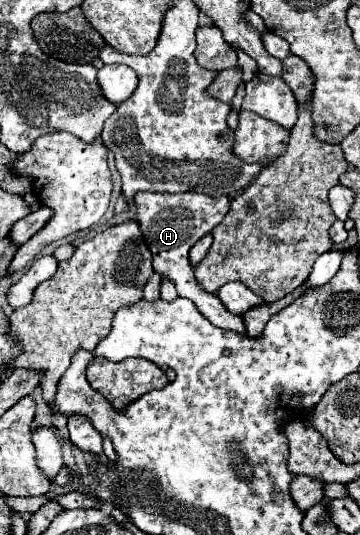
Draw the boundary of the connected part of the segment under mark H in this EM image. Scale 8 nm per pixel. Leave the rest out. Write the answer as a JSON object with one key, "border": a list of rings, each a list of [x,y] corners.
{"border":[[[141,191],[133,197],[133,205],[137,209],[135,221],[139,223],[141,231],[143,231],[143,239],[149,247],[149,251],[153,253],[153,269],[155,273],[159,273],[161,277],[167,277],[175,283],[179,297],[185,297],[189,301],[195,303],[195,307],[219,329],[229,329],[229,331],[237,331],[237,333],[245,333],[245,325],[243,319],[239,315],[229,313],[221,301],[217,299],[217,295],[205,293],[193,273],[193,267],[189,263],[189,249],[207,233],[213,231],[215,225],[219,225],[223,221],[223,217],[229,211],[229,197],[221,195],[221,197],[211,197],[211,195],[203,195],[203,193],[149,193],[149,191]]]}

